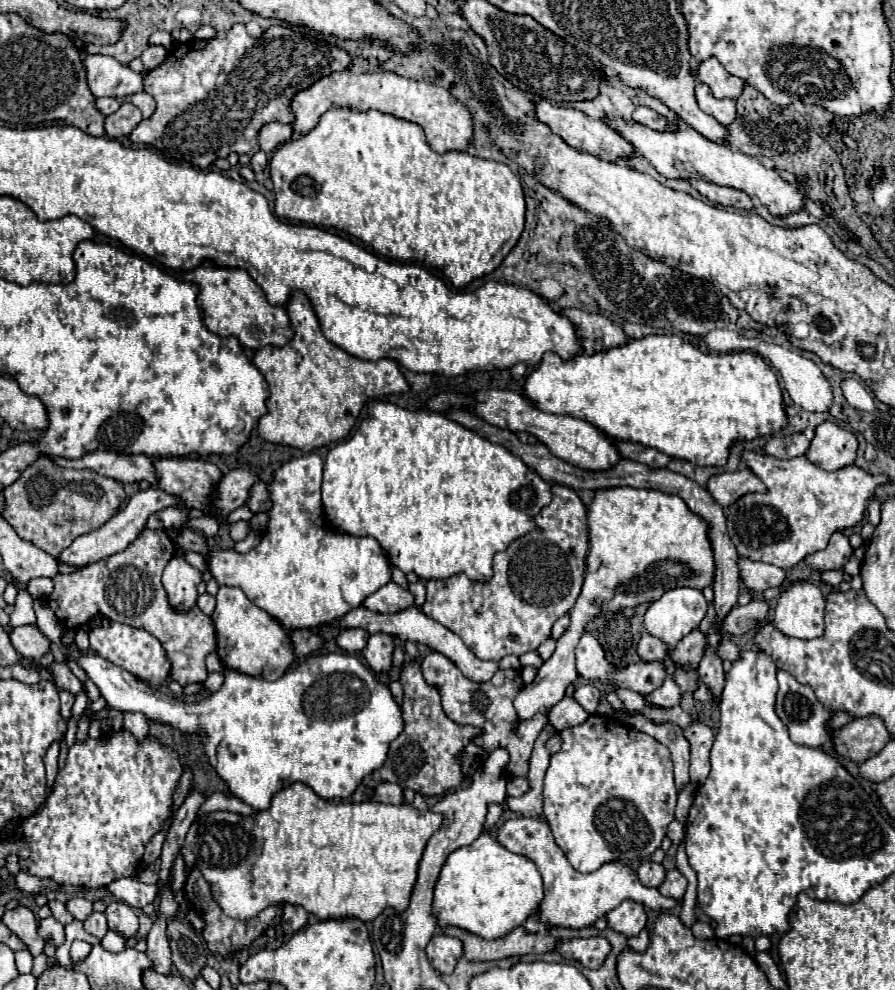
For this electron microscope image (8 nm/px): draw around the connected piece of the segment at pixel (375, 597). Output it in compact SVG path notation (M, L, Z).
M388 582L380 590L376 590L372 596L368 596L364 600L364 606L372 612L382 612L382 614L400 612L400 610L410 608L410 606L416 606L420 610L420 606L414 600L414 594L410 590L394 584L394 582Z

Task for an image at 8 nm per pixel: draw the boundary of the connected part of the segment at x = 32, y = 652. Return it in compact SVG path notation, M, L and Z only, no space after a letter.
M18 626L10 632L16 652L26 660L40 660L50 652L50 640L36 626Z

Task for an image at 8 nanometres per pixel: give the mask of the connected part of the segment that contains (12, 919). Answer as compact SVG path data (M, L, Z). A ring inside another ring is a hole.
M16 906L14 910L6 910L2 916L2 922L16 934L22 938L22 942L28 946L32 956L38 956L44 948L44 940L38 934L38 922L36 916L32 914L30 908L26 906Z

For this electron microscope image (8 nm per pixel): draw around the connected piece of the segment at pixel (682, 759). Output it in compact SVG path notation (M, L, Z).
M632 714L628 718L628 724L648 736L652 736L654 740L658 740L660 744L664 744L670 754L672 754L672 762L674 762L674 780L676 780L676 788L678 792L688 784L688 764L690 764L690 746L688 740L682 736L682 728L676 724L654 724L648 718L640 716L640 714Z

